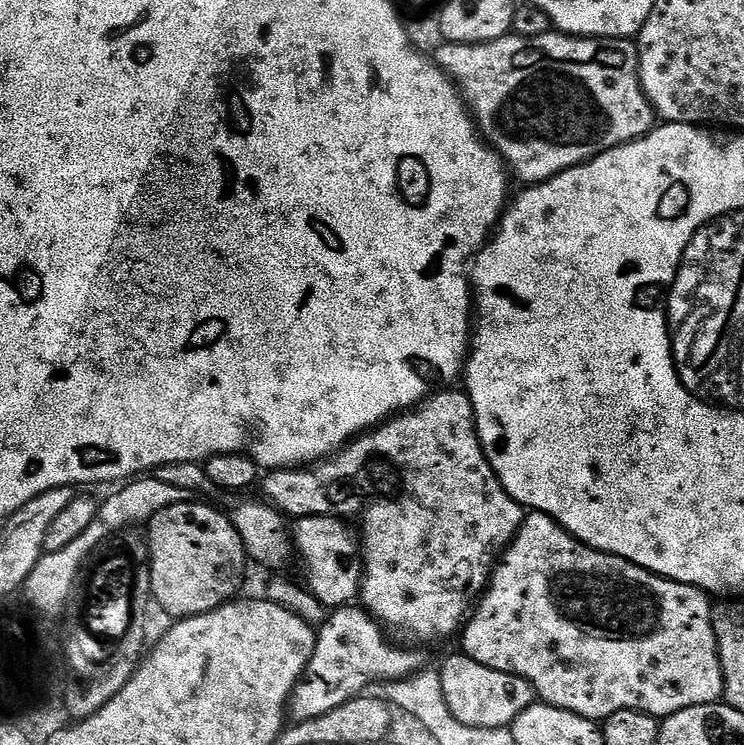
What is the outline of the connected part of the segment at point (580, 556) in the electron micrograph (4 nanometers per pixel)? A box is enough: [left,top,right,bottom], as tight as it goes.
[463,511,724,722]

